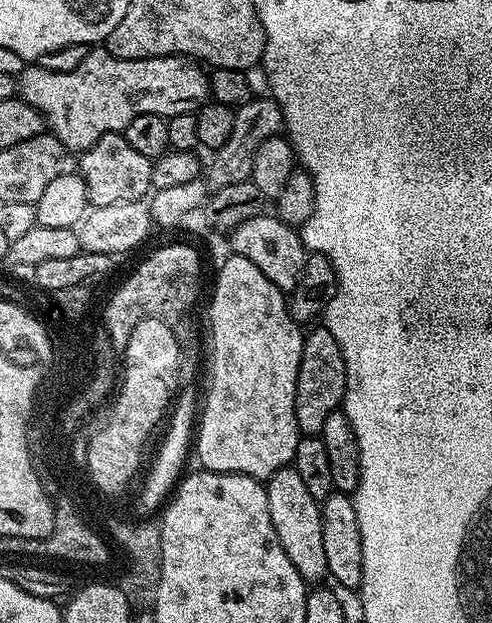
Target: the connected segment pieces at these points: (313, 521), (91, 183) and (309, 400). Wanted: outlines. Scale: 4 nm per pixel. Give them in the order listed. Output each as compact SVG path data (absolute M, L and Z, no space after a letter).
M291 466L279 468L266 481L266 502L270 510L270 522L274 522L274 534L278 534L278 542L282 550L286 550L286 558L294 562L294 570L309 585L316 586L329 579L326 566L326 550L322 543L321 501L310 494L310 490L302 483L298 470Z
M119 132L98 138L94 146L79 153L78 160L78 173L85 182L88 204L92 208L114 206L114 202L144 200L153 191L152 161L146 158L146 154L138 154L138 150L134 150L134 146L130 146Z
M316 326L312 333L309 331L304 337L302 362L298 366L296 421L303 435L320 435L322 426L326 426L326 418L330 418L330 414L334 414L343 405L345 390L346 366L342 350L338 350L338 342L334 342L334 334L330 334L330 330Z

